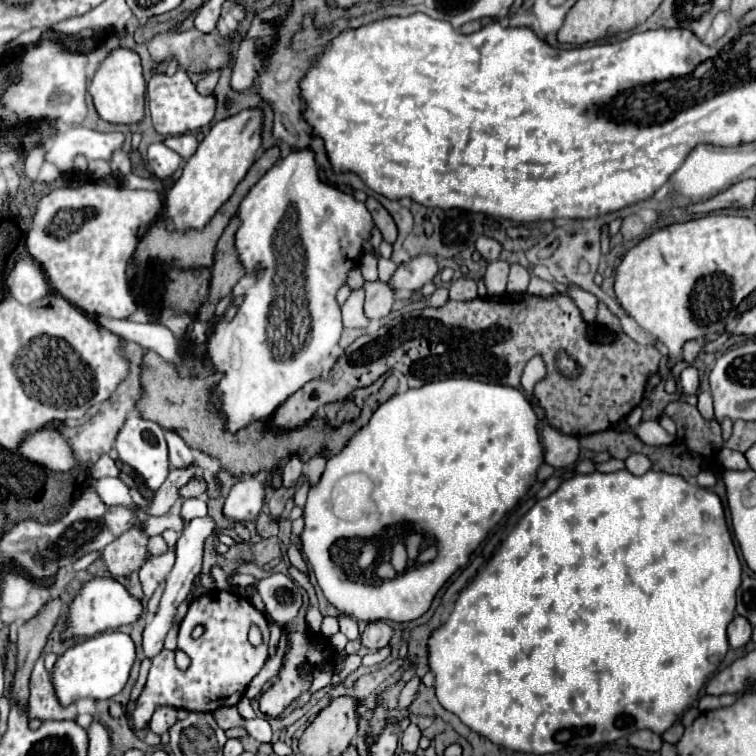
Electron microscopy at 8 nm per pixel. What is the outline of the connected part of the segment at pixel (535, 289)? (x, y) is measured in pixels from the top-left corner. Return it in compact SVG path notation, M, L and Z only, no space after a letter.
M531 278L531 284L529 284L527 292L535 294L535 296L553 296L557 290L553 288L551 282L543 282L541 278Z

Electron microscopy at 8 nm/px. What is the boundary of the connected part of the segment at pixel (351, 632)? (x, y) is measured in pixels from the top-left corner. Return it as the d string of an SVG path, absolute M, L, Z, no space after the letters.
M341 616L341 618L339 618L339 626L341 626L341 632L343 632L349 640L357 640L357 638L359 638L357 620L353 620L353 618L349 618L349 616Z

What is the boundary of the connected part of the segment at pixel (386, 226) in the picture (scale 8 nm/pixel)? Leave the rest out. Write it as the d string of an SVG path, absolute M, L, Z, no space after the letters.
M367 198L365 204L367 204L367 208L369 208L369 212L371 212L377 228L381 230L383 238L393 244L393 242L397 240L397 224L395 224L395 220L391 218L391 214L383 208L383 204L381 204L377 198Z

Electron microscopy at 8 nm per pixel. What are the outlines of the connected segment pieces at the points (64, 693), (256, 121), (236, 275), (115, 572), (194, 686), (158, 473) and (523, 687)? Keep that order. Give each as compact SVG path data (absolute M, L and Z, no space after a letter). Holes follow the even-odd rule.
M105 632L85 642L71 646L55 664L51 680L55 684L57 700L67 706L79 698L107 700L123 690L129 678L129 670L135 662L135 644L125 632Z
M247 108L217 122L209 130L197 152L187 160L181 178L167 192L165 216L171 220L171 228L203 228L207 220L211 220L211 216L221 208L221 204L229 200L237 184L249 172L251 164L255 162L255 154L261 148L263 116L265 114L261 108Z
M235 216L229 222L229 226L225 228L225 232L217 244L215 264L211 268L211 272L213 272L211 292L209 292L209 300L197 312L199 320L209 322L213 318L215 304L233 290L233 286L241 280L241 276L245 276L245 268L243 268L237 248L235 248L235 232L239 230L239 226L241 226L241 220L239 220L239 216Z
M131 528L111 544L103 548L103 560L111 576L129 576L131 572L139 570L147 558L147 536L141 528Z
M211 590L207 594L197 596L189 604L189 612L179 626L179 638L177 638L177 648L187 652L187 656L191 658L191 666L185 672L175 668L175 656L171 650L161 650L151 660L147 684L131 714L133 728L135 730L147 728L153 712L159 706L185 708L191 712L213 712L219 706L237 706L249 682L259 674L269 656L267 642L269 642L269 628L265 616L247 598L233 594L229 590ZM197 624L203 624L205 632L201 638L195 640L191 636L191 630ZM253 624L259 626L263 634L261 646L253 646L247 640L249 628Z
M131 414L125 420L123 428L119 430L119 434L115 438L115 450L119 452L119 460L129 464L137 474L141 474L145 484L151 490L157 490L169 474L171 464L169 464L169 450L167 450L167 442L163 436L163 428L159 424L155 424L153 420L143 418L141 414Z
M619 470L619 472L611 472L611 474L601 474L601 472L577 474L571 480L565 480L551 496L539 500L521 518L521 522L513 528L513 532L503 542L501 550L489 560L489 566L485 566L479 572L479 576L475 578L475 582L459 594L459 598L455 600L453 612L451 612L449 620L445 622L445 626L433 632L433 636L429 640L429 668L435 672L435 692L437 692L437 698L439 698L439 702L441 702L443 708L447 708L449 712L457 714L461 718L461 722L467 724L471 730L475 730L477 734L489 738L495 744L501 744L501 746L511 748L511 750L517 750L517 752L547 754L547 752L557 752L557 750L561 750L565 746L595 746L595 744L607 744L607 742L613 742L617 738L625 738L625 736L629 736L629 734L633 734L635 730L641 730L641 728L649 728L655 734L663 734L691 706L691 702L697 698L699 690L707 682L707 674L713 674L719 668L719 664L723 662L723 658L725 658L725 654L729 650L727 624L735 616L735 604L737 604L737 596L735 594L737 594L737 588L741 586L741 572L743 572L743 568L741 568L741 562L739 562L739 556L737 556L733 538L729 534L727 522L725 522L725 510L723 510L721 498L715 492L711 492L707 488L701 488L701 486L695 486L695 484L689 484L683 476L667 474L667 472L657 472L657 470L649 470L643 476L635 476L635 474L627 472L627 470Z

